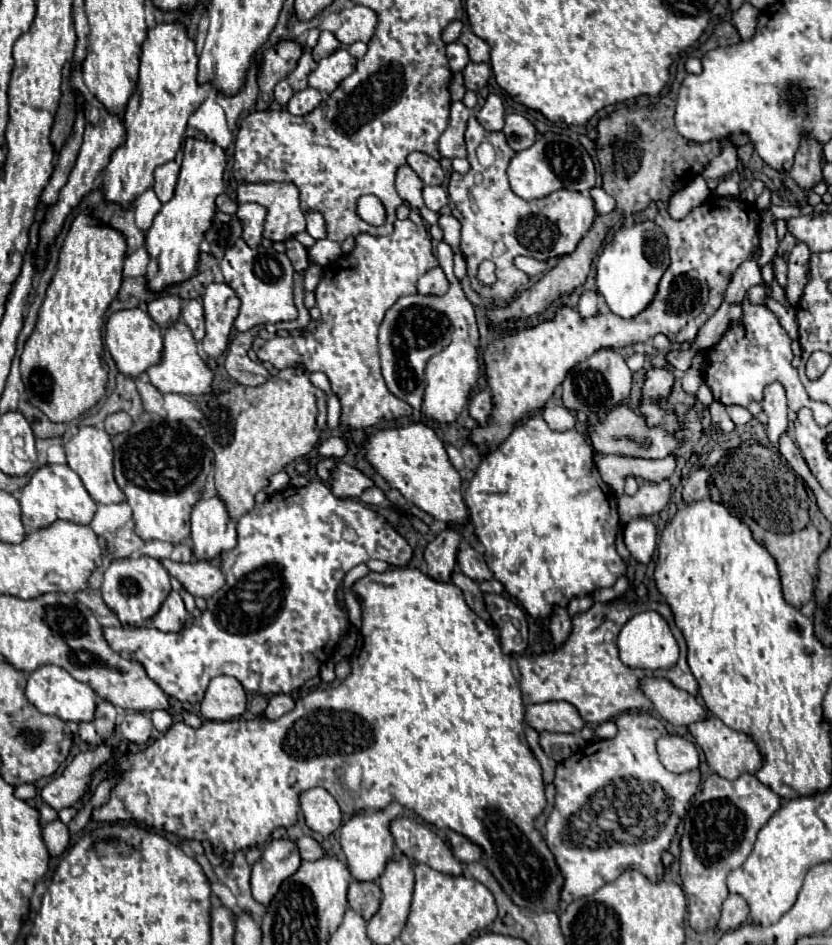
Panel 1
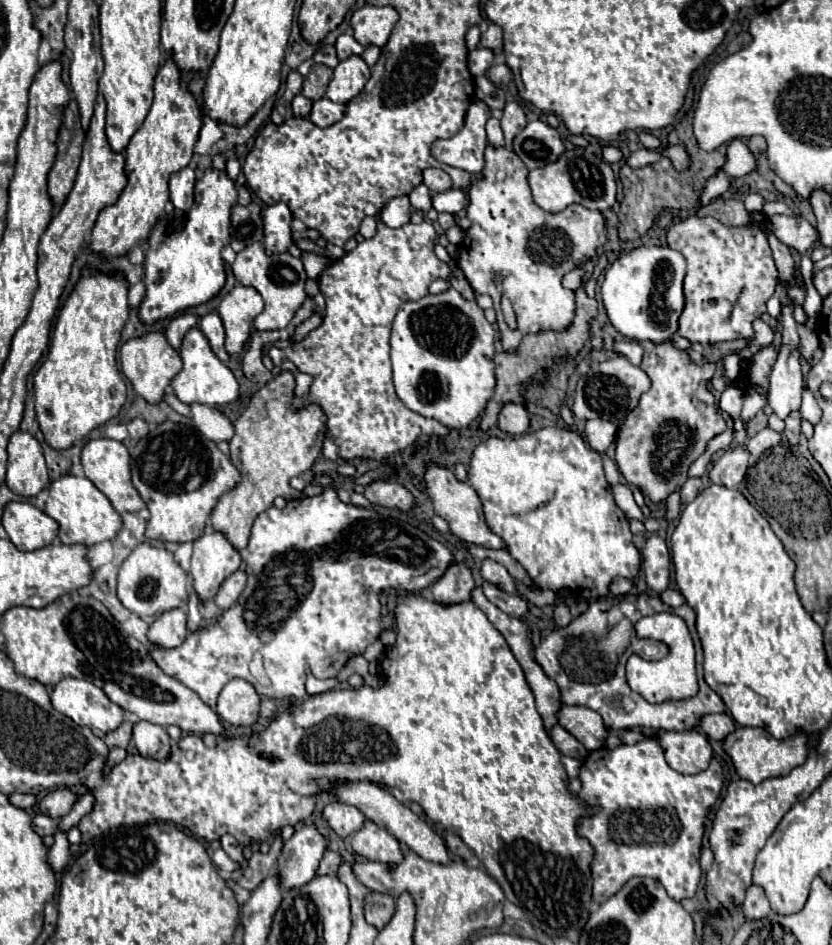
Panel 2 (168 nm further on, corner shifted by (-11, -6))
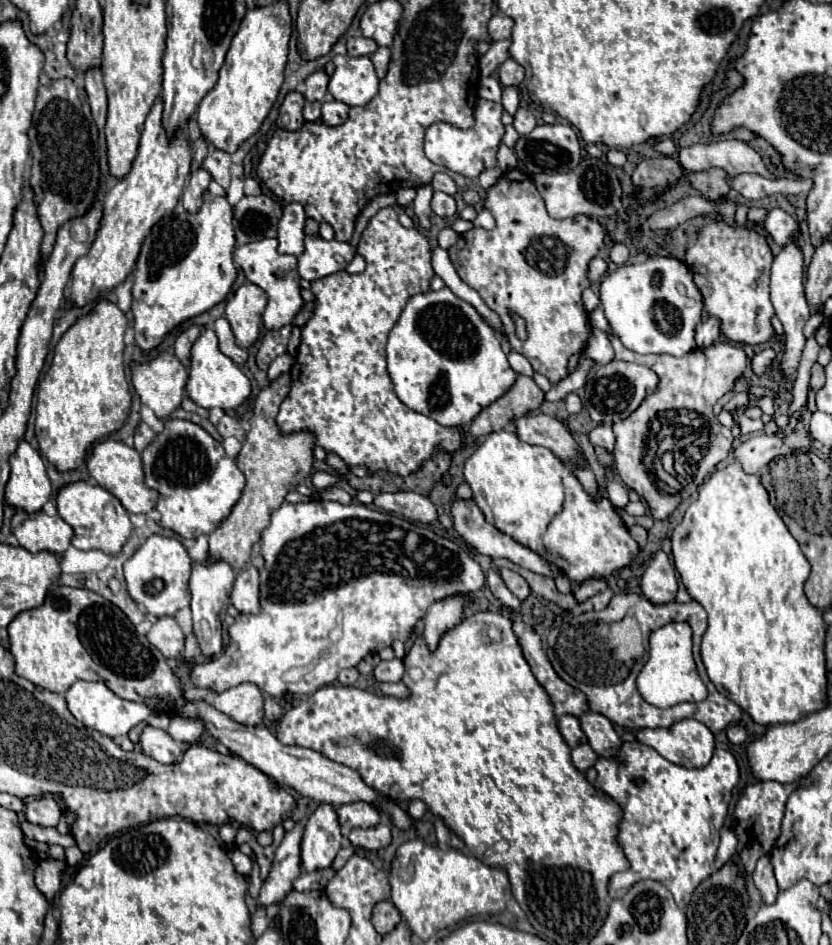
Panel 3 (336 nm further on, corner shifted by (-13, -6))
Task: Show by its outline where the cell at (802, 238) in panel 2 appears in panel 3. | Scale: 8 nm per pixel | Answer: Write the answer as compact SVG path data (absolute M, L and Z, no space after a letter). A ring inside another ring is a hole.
M772 209L764 219L764 231L772 237L776 245L782 247L786 245L786 241L790 241L790 237L798 235L798 223L786 211Z

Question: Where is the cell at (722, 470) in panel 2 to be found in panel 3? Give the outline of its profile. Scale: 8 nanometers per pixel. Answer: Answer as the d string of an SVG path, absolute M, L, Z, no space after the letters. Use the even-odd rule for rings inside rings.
M754 435L748 441L744 441L742 445L738 445L734 449L734 459L742 461L742 467L748 473L760 473L764 467L768 467L768 463L780 455L780 447L782 447L782 439L776 435Z

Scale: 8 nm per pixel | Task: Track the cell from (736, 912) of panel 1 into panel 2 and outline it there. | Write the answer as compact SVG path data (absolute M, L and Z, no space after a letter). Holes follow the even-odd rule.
M750 885L748 887L746 899L742 903L742 911L744 911L746 919L764 919L772 911L764 891L758 885Z

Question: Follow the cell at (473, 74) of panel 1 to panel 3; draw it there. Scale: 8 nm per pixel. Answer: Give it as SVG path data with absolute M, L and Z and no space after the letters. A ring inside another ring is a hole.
M508 57L500 69L498 69L498 75L500 75L500 83L504 87L518 87L522 81L524 81L524 67L518 65L512 57Z

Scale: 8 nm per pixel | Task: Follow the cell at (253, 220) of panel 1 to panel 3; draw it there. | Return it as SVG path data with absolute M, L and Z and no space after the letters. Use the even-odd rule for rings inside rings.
M300 203L284 207L284 215L278 223L278 251L288 255L300 255L304 251L304 225L306 213Z

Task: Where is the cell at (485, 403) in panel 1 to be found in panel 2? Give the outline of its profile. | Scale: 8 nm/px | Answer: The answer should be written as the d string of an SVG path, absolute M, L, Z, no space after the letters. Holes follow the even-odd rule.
M506 403L498 413L498 427L512 435L522 435L528 429L528 411L524 405Z

